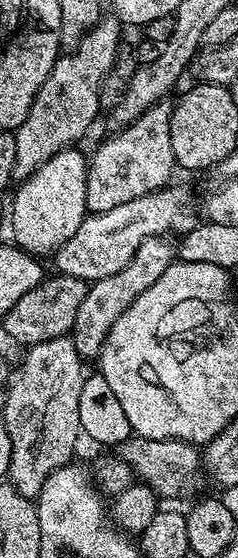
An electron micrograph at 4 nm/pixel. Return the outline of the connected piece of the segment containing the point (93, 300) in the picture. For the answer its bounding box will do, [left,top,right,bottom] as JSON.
[72,235,176,361]

